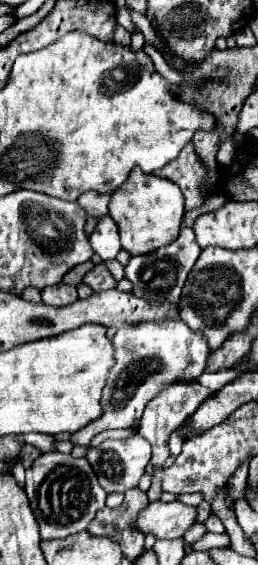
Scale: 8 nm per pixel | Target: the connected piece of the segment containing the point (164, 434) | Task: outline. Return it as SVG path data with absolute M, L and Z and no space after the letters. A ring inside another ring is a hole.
M189 383L189 385L173 385L173 387L167 387L165 391L161 391L161 397L157 395L157 399L153 399L153 403L149 403L149 407L145 409L145 415L143 415L143 419L141 419L141 423L139 423L139 435L143 435L149 443L151 443L151 447L153 447L153 457L151 457L151 463L155 465L155 477L153 477L153 481L151 481L151 487L149 487L149 491L147 491L147 497L149 497L149 501L157 501L159 499L159 495L163 493L161 491L161 475L163 475L163 469L161 469L161 465L165 463L165 459L169 457L169 447L167 447L167 443L169 443L169 433L175 429L175 427L179 427L181 425L181 421L185 421L189 415L193 415L193 411L205 401L205 399L209 399L211 395L215 395L215 391L213 389L209 389L209 387L201 387L199 383Z

